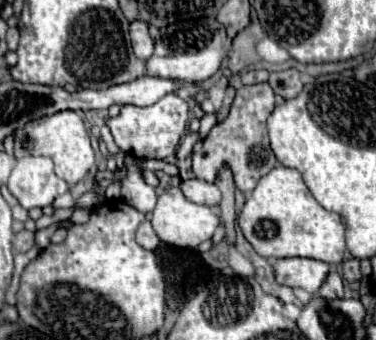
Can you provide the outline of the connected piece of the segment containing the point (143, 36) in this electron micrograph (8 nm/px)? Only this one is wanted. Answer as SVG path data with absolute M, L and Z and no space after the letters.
M133 21L131 23L131 43L135 49L135 55L143 61L147 61L153 55L153 39L147 31L147 23L145 21Z

